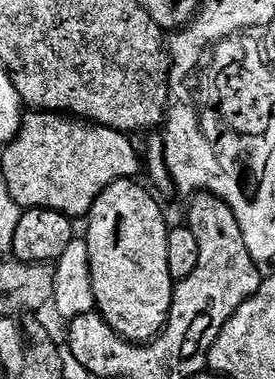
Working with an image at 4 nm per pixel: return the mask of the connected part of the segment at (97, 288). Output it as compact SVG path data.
M118 178L113 184L109 184L109 188L105 188L105 192L101 192L101 196L97 196L91 213L86 215L85 218L85 223L87 222L85 239L88 244L89 268L91 269L92 290L93 296L95 297L94 309L102 316L107 326L111 328L115 334L120 334L125 341L136 344L146 344L150 342L152 338L159 337L163 327L166 326L177 284L169 276L169 244L167 243L169 221L167 222L166 216L163 215L163 210L159 207L158 200L155 199L145 187L138 186L137 183L138 181L129 178Z

